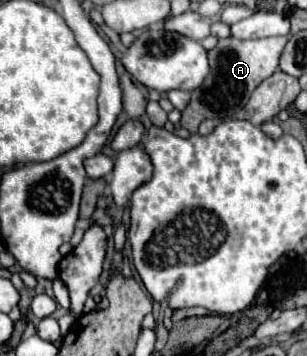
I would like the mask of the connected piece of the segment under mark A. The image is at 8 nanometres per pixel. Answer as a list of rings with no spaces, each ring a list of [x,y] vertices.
[[[231,36],[219,40],[219,44],[213,50],[209,50],[211,72],[205,84],[199,88],[201,96],[191,98],[189,106],[181,112],[181,126],[191,134],[195,134],[199,122],[203,122],[205,118],[231,118],[239,110],[243,110],[245,104],[249,102],[251,92],[279,68],[281,50],[285,48],[287,40],[289,40],[287,36],[259,40],[239,40]]]

